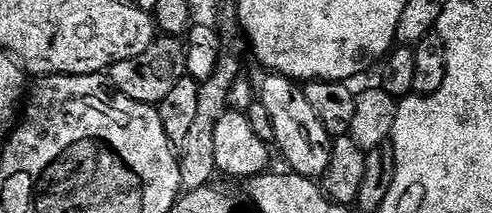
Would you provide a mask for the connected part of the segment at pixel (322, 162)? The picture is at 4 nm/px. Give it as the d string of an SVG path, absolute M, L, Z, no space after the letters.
M262 72L262 75L258 78L258 98L262 101L262 106L266 109L266 118L270 121L270 130L274 133L274 142L273 145L276 147L278 145L278 150L282 153L282 158L287 162L289 169L293 171L293 173L299 174L300 176L304 176L305 178L313 178L315 180L321 179L322 174L328 168L328 160L330 159L330 148L332 145L332 139L328 136L328 132L324 132L324 124L320 124L320 120L316 116L316 112L312 112L312 104L308 104L308 96L306 95L305 89L295 79L285 78L282 74L275 74L273 72Z

